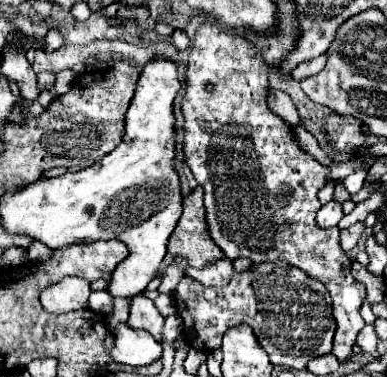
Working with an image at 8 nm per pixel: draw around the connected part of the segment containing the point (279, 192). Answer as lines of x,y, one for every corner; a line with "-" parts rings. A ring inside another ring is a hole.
203,24
197,34
195,34
195,40
193,40
193,48
191,48
191,54
189,54
189,60
187,60
187,72
186,72
186,88
185,100
183,100
183,152
185,152
185,162
187,166
191,168
195,180
199,186
203,186
205,190
205,210
207,210
207,226
209,226
209,236
211,240
221,248
221,252
229,258
229,260
235,260
235,258
249,258
251,262
259,264
259,262
277,262
277,260
283,260
283,262
289,262
293,264
295,268
301,268
305,274
313,276
315,280
321,280
327,288
329,288
329,294
331,294
331,300
333,300
333,316
337,320
337,332
335,332
335,340
333,340
333,354
339,358
339,360
349,360
351,358
351,348
355,344
355,338
359,334
359,330
365,326
361,314
359,314
359,308
365,300
365,286
361,286
359,282
353,280
351,276
351,260
347,258
347,254
343,252
341,244
339,244
339,228
333,226
333,228
317,228
317,222
315,222
315,216
321,208
321,202
317,198
317,192
331,180
331,172
329,168
321,166
311,154
307,154
305,150
301,150
301,146
297,144
295,136
293,136
293,128
283,120
279,118
277,114
273,114
267,106
267,88
269,88
269,82
267,82
267,64
263,62
261,58
261,50
257,50
251,42
247,42
243,36
239,34
233,34
233,32
227,32
223,30
219,24
-
207,84
213,84
213,90
207,92
205,86

